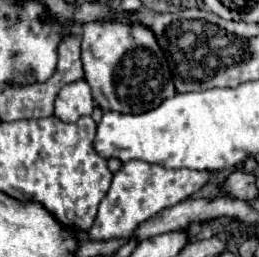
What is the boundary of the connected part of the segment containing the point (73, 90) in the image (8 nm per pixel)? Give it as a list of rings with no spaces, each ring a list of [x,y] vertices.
[[[85,79],[65,85],[59,91],[57,99],[55,99],[55,115],[61,121],[67,121],[67,123],[75,123],[79,117],[91,115],[94,107],[95,103],[93,97],[91,97],[91,87],[87,85]]]

